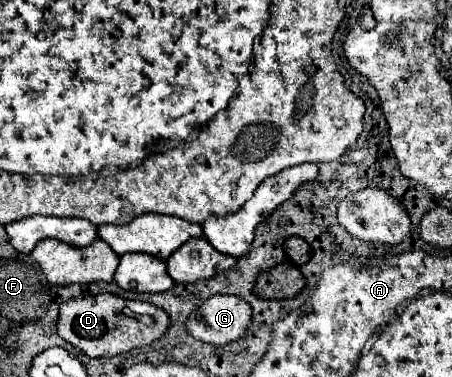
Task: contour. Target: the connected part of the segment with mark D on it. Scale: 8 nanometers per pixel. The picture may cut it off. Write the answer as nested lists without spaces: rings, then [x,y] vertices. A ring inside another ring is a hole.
[[[96,294],[96,296],[82,296],[74,298],[70,302],[64,302],[60,308],[60,318],[58,318],[58,334],[70,342],[72,346],[80,348],[86,356],[90,358],[102,358],[102,356],[116,356],[134,348],[148,346],[164,336],[164,332],[170,328],[170,318],[168,314],[148,302],[134,302],[134,300],[124,300],[114,294]],[[124,308],[130,308],[136,314],[148,314],[154,318],[152,326],[144,326],[136,322],[134,318],[128,318],[122,314]]]

